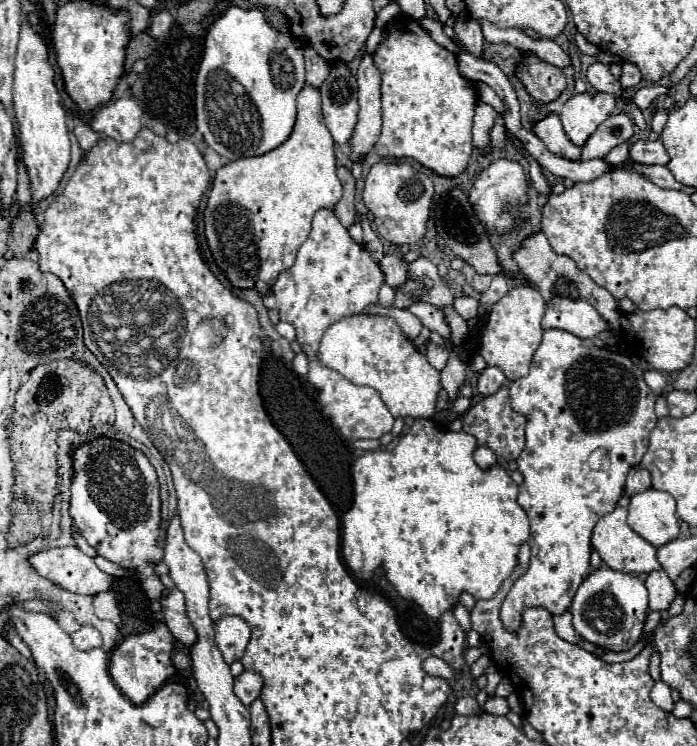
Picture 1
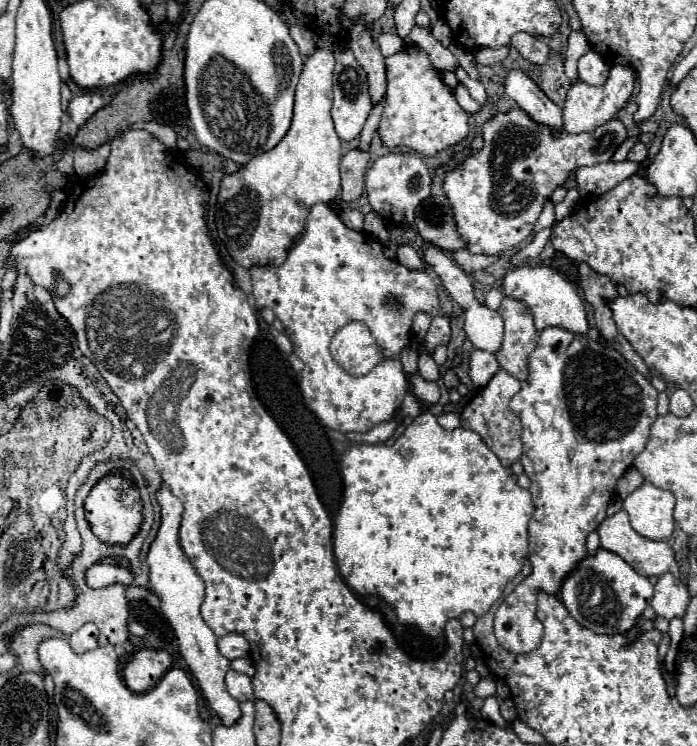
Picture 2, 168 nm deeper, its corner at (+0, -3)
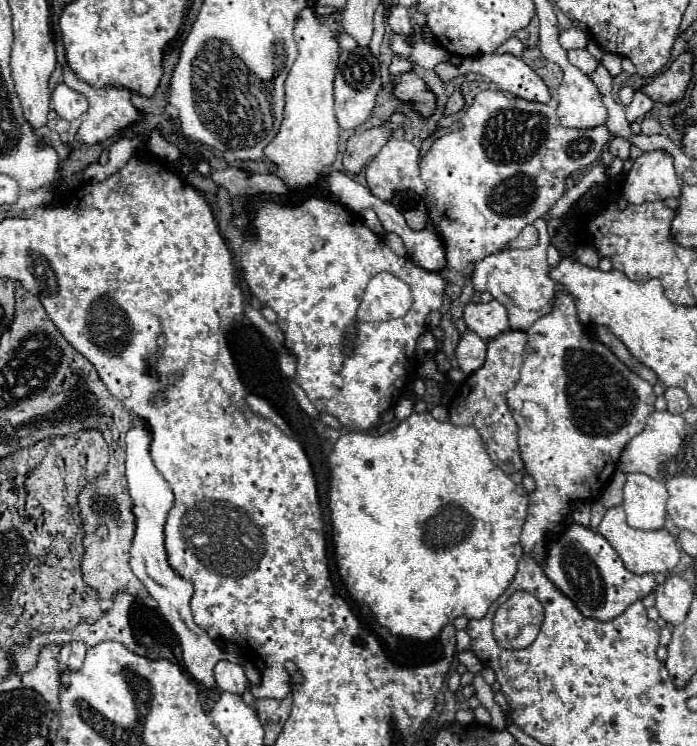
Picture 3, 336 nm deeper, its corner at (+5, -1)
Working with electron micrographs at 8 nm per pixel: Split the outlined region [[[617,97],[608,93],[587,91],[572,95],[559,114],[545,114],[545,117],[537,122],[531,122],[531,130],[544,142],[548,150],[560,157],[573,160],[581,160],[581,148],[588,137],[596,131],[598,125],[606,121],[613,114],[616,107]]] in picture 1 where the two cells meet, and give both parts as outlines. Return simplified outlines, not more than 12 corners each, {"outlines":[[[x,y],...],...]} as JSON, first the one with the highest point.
{"outlines":[[[572,95],[559,113],[568,139],[582,148],[613,114],[615,95]],[[559,114],[531,122],[552,153],[581,160],[581,147],[568,139]]]}

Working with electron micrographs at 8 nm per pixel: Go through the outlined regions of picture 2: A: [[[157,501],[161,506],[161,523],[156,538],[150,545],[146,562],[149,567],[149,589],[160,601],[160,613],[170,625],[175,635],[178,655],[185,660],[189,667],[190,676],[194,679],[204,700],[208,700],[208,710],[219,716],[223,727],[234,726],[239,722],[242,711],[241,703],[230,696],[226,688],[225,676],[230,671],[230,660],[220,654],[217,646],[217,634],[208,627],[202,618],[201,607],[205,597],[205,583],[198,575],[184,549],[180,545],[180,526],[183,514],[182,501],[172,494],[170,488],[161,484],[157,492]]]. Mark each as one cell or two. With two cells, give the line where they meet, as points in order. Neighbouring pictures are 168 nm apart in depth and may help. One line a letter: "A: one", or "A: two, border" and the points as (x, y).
A: one

